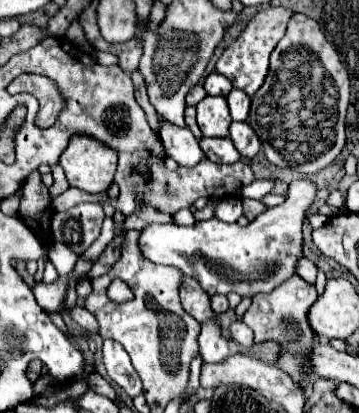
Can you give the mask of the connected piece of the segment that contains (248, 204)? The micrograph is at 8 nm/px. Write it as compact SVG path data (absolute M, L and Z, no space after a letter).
M243 199L243 209L245 209L245 217L247 219L255 219L257 215L261 215L267 207L261 201L255 199Z

